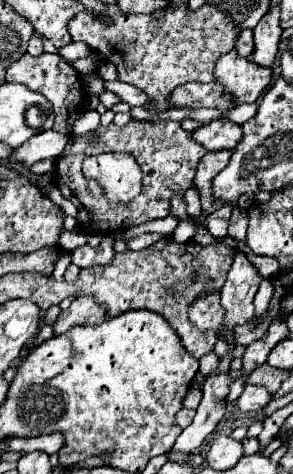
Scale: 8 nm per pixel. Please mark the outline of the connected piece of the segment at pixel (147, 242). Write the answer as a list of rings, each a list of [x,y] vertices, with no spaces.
[[[145,233],[128,241],[126,244],[130,250],[138,251],[152,245],[162,237],[163,235],[159,233]]]

